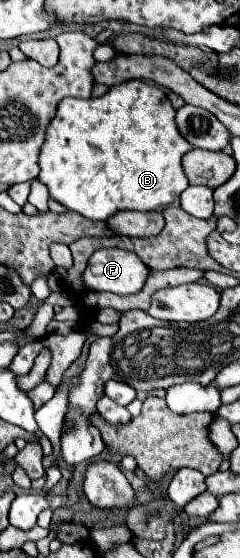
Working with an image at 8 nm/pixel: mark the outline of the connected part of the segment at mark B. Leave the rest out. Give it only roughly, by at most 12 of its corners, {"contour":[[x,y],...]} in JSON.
{"contour":[[139,79],[67,97],[41,181],[91,221],[157,211],[193,147]]}

